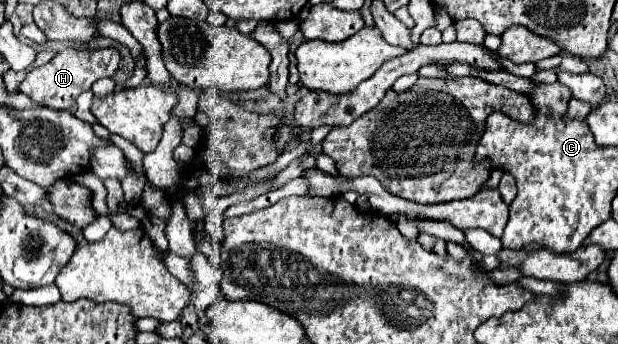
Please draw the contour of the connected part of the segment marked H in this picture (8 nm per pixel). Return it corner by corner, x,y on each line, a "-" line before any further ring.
106,48
106,50
62,50
60,54
56,54
48,64
40,66
40,68
32,68
24,82
20,82
18,92
30,96
36,104
52,108
52,110
72,110
76,98
84,92
90,90
90,86
94,84
94,80
104,78
104,76
114,76
116,68
118,68
118,52
114,48

